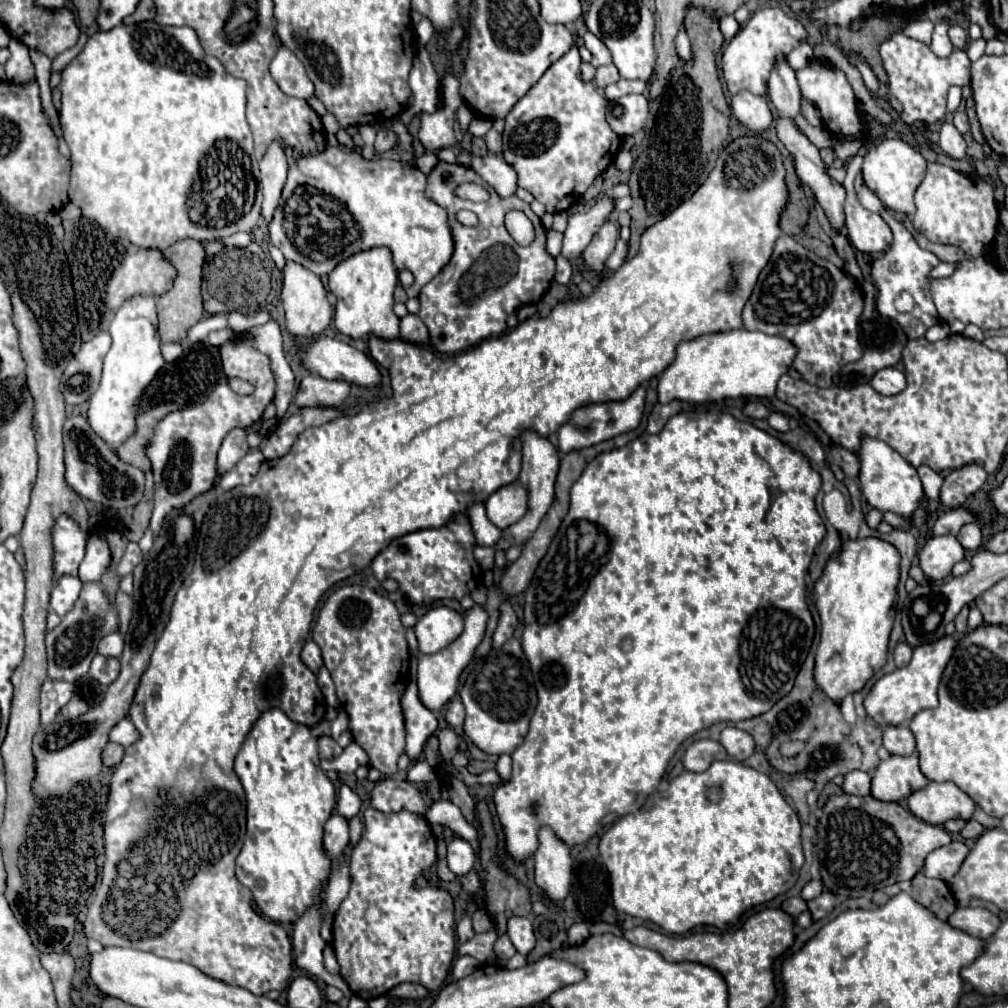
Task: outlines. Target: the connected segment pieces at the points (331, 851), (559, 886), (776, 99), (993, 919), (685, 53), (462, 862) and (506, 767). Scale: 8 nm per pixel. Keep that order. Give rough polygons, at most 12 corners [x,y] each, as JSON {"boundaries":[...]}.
{"boundaries":[[[332,813],[324,825],[324,849],[336,859],[348,841],[346,817]],[[548,827],[534,853],[536,885],[562,901],[570,891],[570,847]],[[780,61],[768,81],[776,115],[796,123],[800,87]],[[960,907],[948,923],[988,941],[1000,917],[986,907]],[[684,29],[676,37],[676,51],[682,61],[692,57],[690,39]],[[466,839],[448,843],[448,867],[456,877],[470,873],[476,861]],[[500,755],[496,771],[501,779],[510,779],[512,761],[510,755]]]}

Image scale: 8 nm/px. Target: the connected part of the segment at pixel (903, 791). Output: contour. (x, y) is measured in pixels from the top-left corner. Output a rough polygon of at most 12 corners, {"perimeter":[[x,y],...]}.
{"perimeter":[[892,755],[872,777],[872,797],[902,801],[928,779],[918,755]]}

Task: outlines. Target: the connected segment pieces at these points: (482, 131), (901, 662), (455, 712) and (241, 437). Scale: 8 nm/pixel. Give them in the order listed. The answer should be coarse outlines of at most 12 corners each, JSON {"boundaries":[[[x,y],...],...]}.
{"boundaries":[[[472,119],[466,133],[484,137],[492,127],[486,119]],[[898,643],[894,649],[896,667],[906,667],[912,659],[912,647]],[[456,697],[448,703],[446,721],[452,727],[464,723],[466,711]],[[232,429],[218,451],[218,475],[248,453],[246,431]]]}

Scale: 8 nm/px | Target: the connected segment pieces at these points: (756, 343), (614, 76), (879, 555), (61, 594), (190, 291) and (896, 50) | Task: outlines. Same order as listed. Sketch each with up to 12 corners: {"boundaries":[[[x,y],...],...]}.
{"boundaries":[[[748,329],[678,345],[658,401],[776,397],[796,345]],[[614,65],[598,67],[594,83],[604,89],[620,79]],[[848,539],[814,585],[814,681],[836,705],[886,665],[900,553]],[[64,577],[52,589],[50,609],[64,617],[82,591],[78,577]],[[182,239],[164,255],[178,269],[158,297],[162,341],[182,341],[204,317],[206,247]],[[892,33],[880,43],[888,97],[908,125],[946,117],[952,85],[970,83],[962,49],[936,59]]]}

